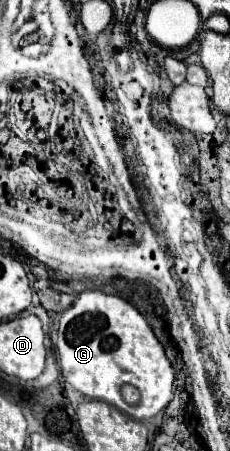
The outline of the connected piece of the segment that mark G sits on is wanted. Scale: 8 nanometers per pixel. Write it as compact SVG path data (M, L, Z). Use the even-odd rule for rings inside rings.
M82 292L60 316L56 356L64 380L78 392L92 400L104 400L136 420L154 418L174 398L174 370L162 344L146 318L130 302L118 296ZM122 384L132 384L140 390L142 400L138 406L128 406L122 400Z

